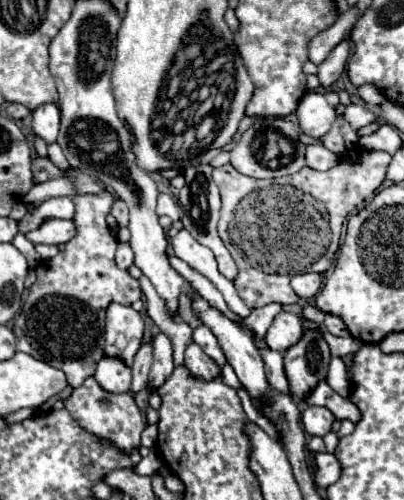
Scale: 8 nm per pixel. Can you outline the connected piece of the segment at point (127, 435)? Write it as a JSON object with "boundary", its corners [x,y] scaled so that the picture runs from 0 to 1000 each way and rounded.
{"boundary":[[[215,754],[205,762],[205,770],[181,778],[176,790],[161,798],[161,818],[176,826],[176,834],[186,842],[200,846],[200,854],[235,866],[240,874],[270,878],[275,886],[285,886],[309,906],[319,906],[329,894],[349,890],[344,870],[359,854],[359,842],[354,842],[349,822],[334,806],[334,794],[319,782],[304,790],[285,790],[285,786],[255,782],[255,774],[245,774],[245,766],[230,754]]]}

